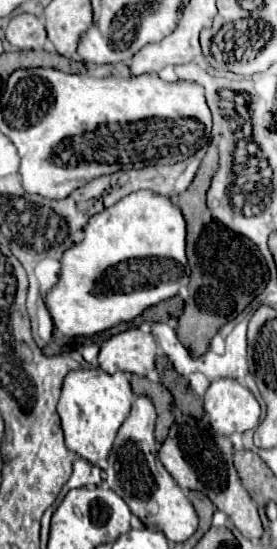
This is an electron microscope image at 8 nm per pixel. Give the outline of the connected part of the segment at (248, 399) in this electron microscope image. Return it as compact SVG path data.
M217 379L205 393L205 413L219 435L243 433L259 425L259 403L253 393L235 379Z

